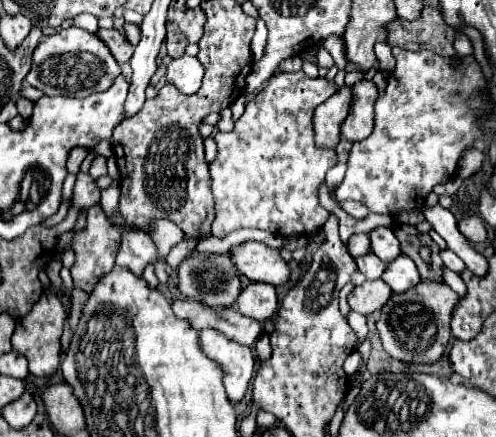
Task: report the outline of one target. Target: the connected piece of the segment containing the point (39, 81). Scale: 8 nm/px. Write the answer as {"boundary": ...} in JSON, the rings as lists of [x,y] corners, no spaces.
{"boundary":[[[69,27],[51,37],[45,37],[39,43],[33,53],[33,67],[25,81],[49,97],[89,97],[91,93],[109,89],[117,75],[121,75],[121,67],[113,59],[107,45],[95,33],[89,33],[81,27]]]}

